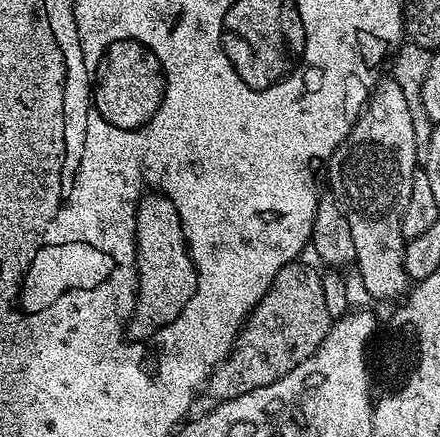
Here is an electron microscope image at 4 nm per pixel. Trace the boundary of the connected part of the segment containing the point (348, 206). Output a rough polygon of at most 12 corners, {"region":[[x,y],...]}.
{"region":[[374,83],[327,162],[355,268],[404,297],[403,210],[419,170],[411,110]]}

